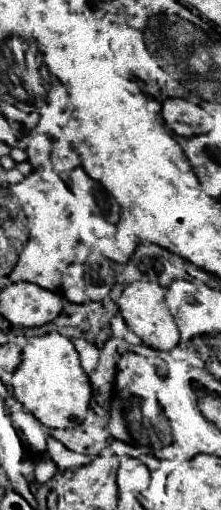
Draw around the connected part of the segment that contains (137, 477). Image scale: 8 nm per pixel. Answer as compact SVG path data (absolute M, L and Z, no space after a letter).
M122 456L116 472L116 482L120 492L144 494L150 486L150 470L138 458Z

